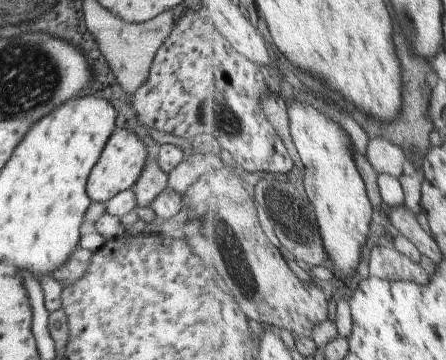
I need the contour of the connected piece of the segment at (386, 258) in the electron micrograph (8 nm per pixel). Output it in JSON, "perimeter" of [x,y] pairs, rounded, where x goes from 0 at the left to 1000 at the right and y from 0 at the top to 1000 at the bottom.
{"perimeter":[[[839,683],[832,689],[827,764],[845,775],[919,781],[957,792],[964,769],[942,733],[892,706],[883,686]]]}

